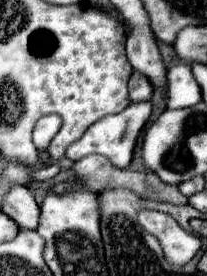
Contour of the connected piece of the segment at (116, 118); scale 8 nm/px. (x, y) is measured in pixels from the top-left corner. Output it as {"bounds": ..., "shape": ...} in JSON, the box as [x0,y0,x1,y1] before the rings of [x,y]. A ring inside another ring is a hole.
{"bounds":[65,102,151,168],"shape":[[[133,102],[123,112],[105,116],[105,118],[97,120],[95,124],[91,124],[89,130],[83,134],[83,138],[73,142],[67,148],[65,156],[76,162],[89,154],[101,154],[101,156],[107,156],[113,166],[127,168],[131,162],[131,156],[133,156],[133,146],[137,142],[137,136],[139,136],[141,128],[145,126],[145,122],[149,120],[149,116],[151,116],[151,102]]]}

